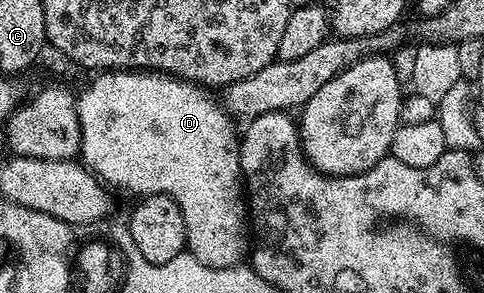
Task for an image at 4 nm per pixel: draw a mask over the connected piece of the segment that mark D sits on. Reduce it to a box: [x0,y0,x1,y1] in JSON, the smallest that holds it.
[77,70,249,268]

